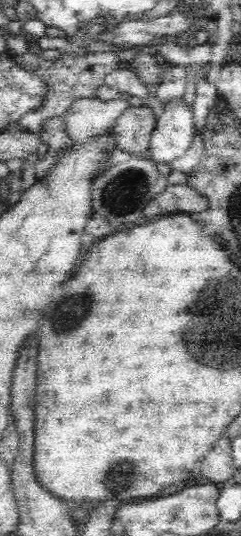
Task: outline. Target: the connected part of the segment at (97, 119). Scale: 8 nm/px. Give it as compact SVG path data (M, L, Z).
M78 99L62 118L64 132L72 143L84 145L108 134L114 119L130 106L128 99Z

